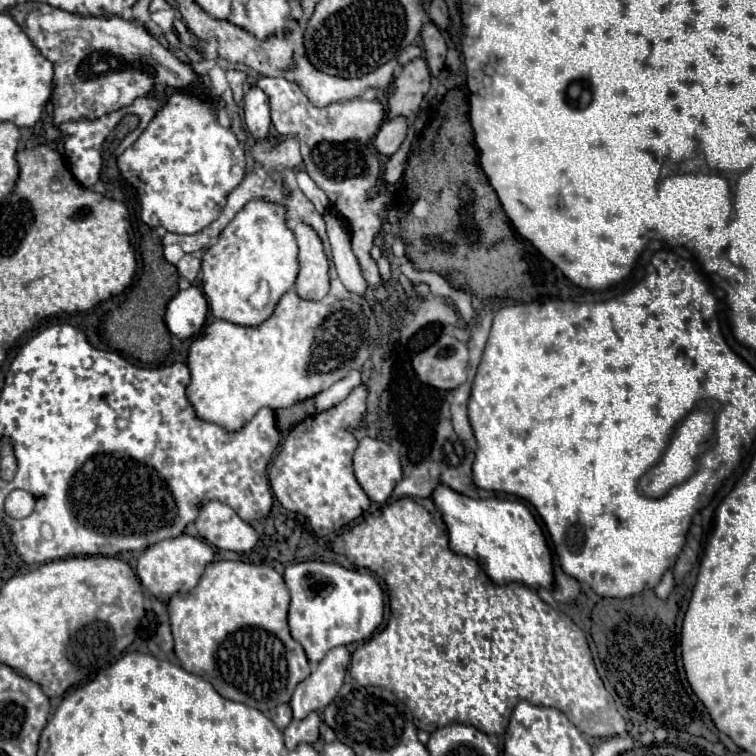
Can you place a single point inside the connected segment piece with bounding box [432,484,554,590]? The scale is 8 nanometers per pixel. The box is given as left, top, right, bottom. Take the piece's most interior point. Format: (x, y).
(505, 537)

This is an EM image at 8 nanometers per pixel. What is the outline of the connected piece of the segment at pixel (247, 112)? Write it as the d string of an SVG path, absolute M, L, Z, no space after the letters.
M252 86L248 90L248 94L244 96L244 116L246 116L246 126L248 132L258 138L258 140L266 140L268 132L270 132L270 104L266 94Z

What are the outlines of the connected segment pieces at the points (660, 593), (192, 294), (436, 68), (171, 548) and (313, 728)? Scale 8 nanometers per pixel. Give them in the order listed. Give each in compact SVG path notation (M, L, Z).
M666 570L664 572L664 578L660 580L660 584L654 588L654 592L656 592L656 596L658 598L668 598L668 594L672 592L672 588L674 588L674 576L672 576L672 570Z
M190 286L188 290L180 290L176 298L168 302L164 320L174 336L186 340L202 330L206 314L208 314L208 304L204 294L196 286Z
M432 22L422 26L420 38L422 38L422 46L424 46L424 54L426 54L430 74L438 76L442 72L444 60L446 60L446 42Z
M182 534L180 538L166 538L164 542L156 542L148 546L136 564L136 574L142 582L142 586L156 596L162 602L168 602L172 594L176 592L188 592L192 590L200 576L204 574L204 568L214 560L214 550L208 542L202 538L194 538L188 534Z
M316 712L308 714L304 720L292 720L284 730L286 748L294 750L300 742L314 744L318 740L318 726L320 726L320 718Z

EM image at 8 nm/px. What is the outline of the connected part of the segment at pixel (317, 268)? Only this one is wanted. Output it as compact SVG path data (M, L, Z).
M298 224L294 228L294 236L298 242L298 260L300 272L296 278L296 294L304 300L322 300L328 294L328 258L322 250L322 242L318 234L306 226Z

